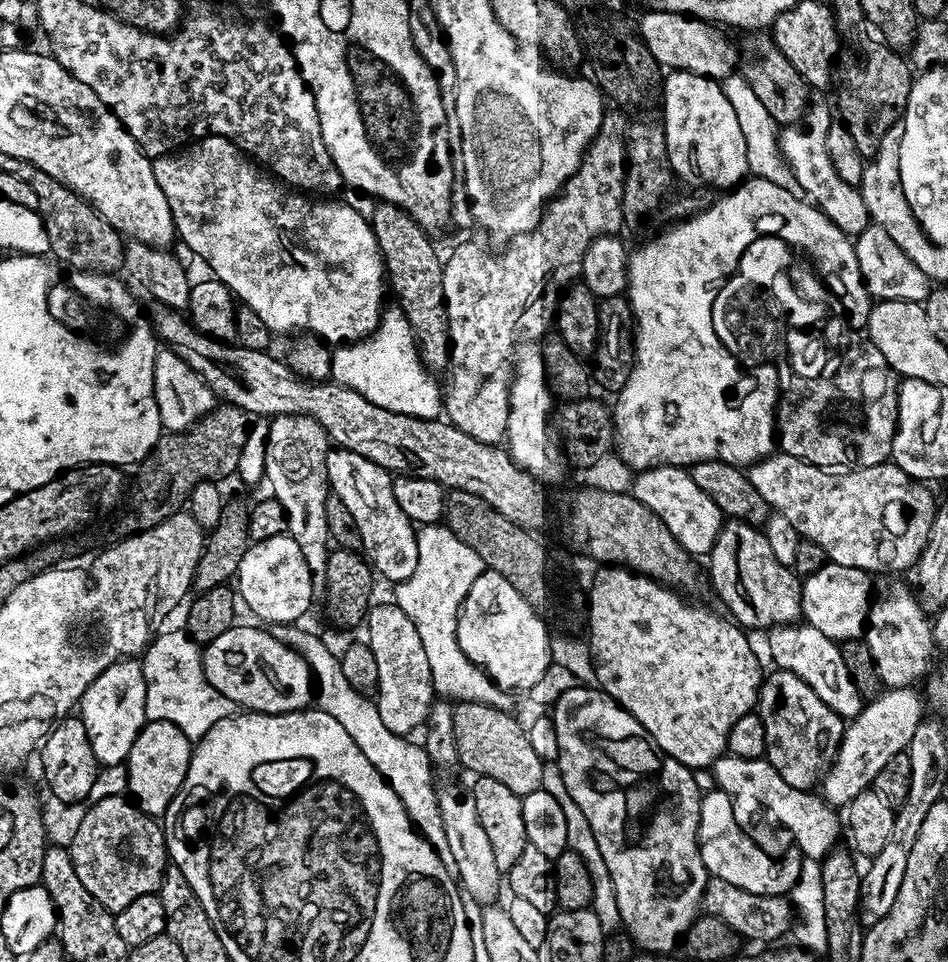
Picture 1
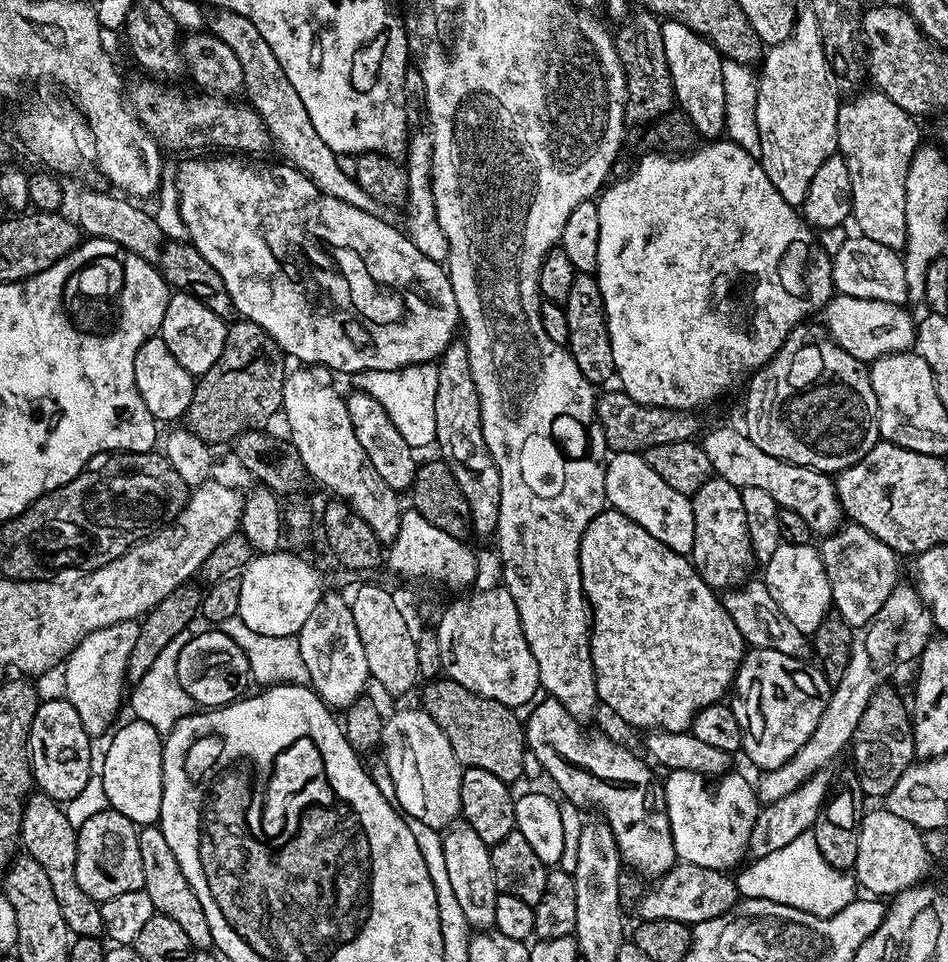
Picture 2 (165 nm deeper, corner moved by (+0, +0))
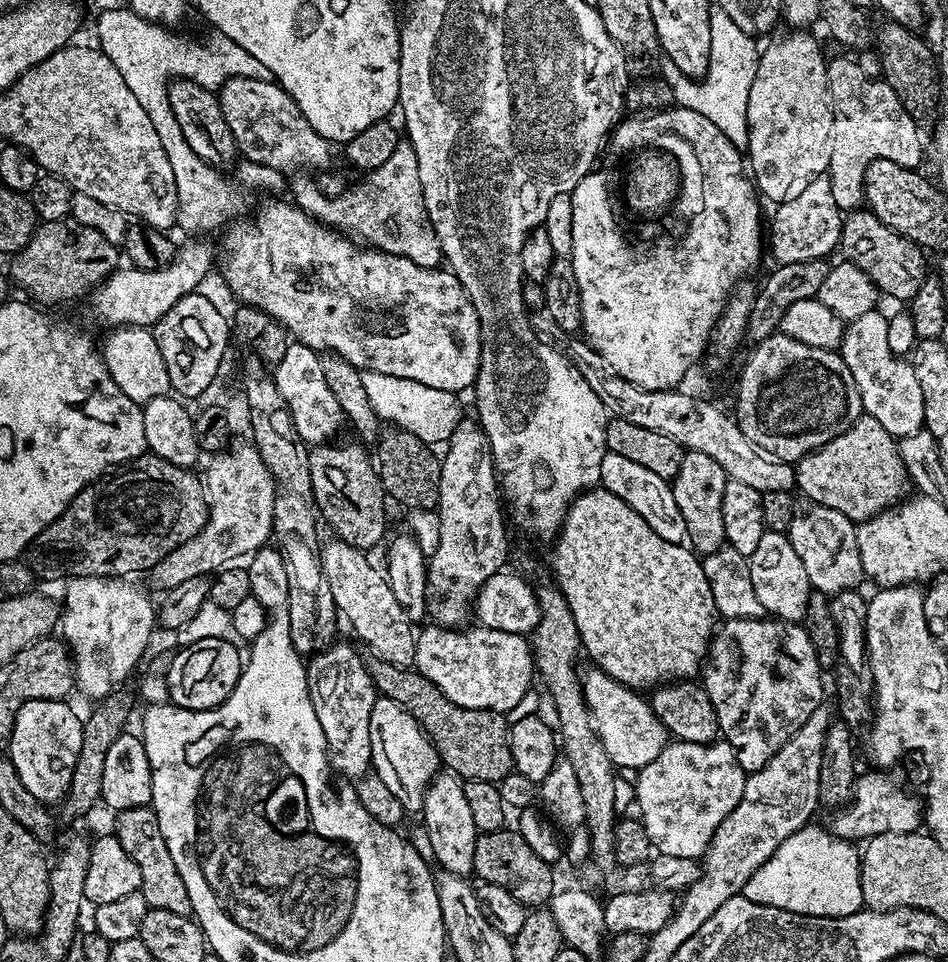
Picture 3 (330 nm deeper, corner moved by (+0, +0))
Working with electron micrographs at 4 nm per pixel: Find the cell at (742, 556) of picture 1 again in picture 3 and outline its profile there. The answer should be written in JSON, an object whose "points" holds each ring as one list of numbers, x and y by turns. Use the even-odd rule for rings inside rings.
{"points":[[685,451,682,466,678,466,678,474,670,482,674,502,678,502,678,510,682,510,682,518,686,521,687,543,692,551,701,557,725,547,722,494,726,494,728,480,722,466,718,466,718,462,714,462,714,458,709,458,708,455,701,452]]}

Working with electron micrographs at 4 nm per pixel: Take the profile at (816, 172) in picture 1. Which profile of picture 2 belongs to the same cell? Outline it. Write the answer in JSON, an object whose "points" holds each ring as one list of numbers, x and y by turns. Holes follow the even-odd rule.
{"points":[[800,28,789,35,788,39,771,45,763,53,759,68,755,116,757,133,760,136,758,163,768,181,782,194,784,201,796,206,803,201,804,194,808,191,808,182,818,166,822,166,822,162,826,162,837,151,836,125,829,114,827,116,824,113,824,96,820,93,820,71,825,71,826,63,816,28]]}

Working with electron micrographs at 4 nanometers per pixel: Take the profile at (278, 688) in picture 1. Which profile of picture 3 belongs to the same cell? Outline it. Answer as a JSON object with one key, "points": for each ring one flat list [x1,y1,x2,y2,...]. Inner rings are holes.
{"points":[[202,638,175,653,168,672,168,699,178,708,201,712,217,708,234,690,240,677,242,652,222,638]]}

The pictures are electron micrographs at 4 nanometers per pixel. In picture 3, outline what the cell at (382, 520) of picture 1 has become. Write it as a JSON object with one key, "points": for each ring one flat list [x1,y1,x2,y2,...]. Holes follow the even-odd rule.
{"points":[[292,342,289,343,286,354,282,354,282,358,274,364,278,394,286,398,286,406,290,406,294,426,305,444,309,446,331,441,335,437,332,435,346,424,342,406,338,406,338,398,334,398,330,386,326,386,320,357,321,353,317,349,299,342]]}

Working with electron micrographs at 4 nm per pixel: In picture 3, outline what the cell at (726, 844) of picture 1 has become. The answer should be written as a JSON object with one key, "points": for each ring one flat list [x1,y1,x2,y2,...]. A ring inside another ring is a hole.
{"points":[[685,740,669,742,662,750,662,754,654,758,654,762,639,769,637,776,640,776,636,780,636,804,640,807,638,816,644,823,653,849,662,856,691,860,703,857,707,852,726,814,730,814,730,810,738,806,746,779,746,773,736,757,736,751,728,743,695,744]]}

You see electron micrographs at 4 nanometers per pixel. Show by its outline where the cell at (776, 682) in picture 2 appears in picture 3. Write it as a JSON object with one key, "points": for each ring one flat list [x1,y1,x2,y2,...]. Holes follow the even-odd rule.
{"points":[[761,618,724,620,717,627,702,669,702,683,706,694,710,694,710,702,714,702,720,736,736,751,744,773,751,774,766,766,766,762,770,762,770,758,774,758,780,747,799,730,802,722,806,722,806,718,810,718,810,714,814,714,814,710,825,703,820,675,822,669,814,646,799,623]]}

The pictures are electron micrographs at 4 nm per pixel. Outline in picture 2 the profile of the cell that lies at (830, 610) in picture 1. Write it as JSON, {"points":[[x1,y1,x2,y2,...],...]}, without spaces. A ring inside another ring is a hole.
{"points":[[782,542,763,565,762,583,770,598,798,630,805,634,816,632,833,607,830,584,820,561,820,553,811,543,794,545]]}

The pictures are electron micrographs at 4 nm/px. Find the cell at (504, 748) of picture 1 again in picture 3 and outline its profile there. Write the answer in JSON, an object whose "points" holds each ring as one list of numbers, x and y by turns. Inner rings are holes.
{"points":[[375,658,369,659,367,666,377,693,398,702,402,710,406,710,419,722,421,730,432,739,432,745,440,755,441,765,449,773,459,776,461,781,481,780,496,784,513,771,508,741,510,724,501,713,455,705,438,686,412,666,403,668]]}

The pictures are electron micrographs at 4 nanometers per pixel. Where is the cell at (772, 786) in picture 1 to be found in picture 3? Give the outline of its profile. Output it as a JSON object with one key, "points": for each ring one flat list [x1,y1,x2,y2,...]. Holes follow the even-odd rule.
{"points":[[592,666,589,669,589,672,585,671,582,676,584,700,588,703,588,710,592,714,592,723,596,726,596,733,606,754,617,769,633,768,633,770,639,770,645,768,650,762,654,762,654,758,658,758,658,754,662,754,664,747,669,744,670,737,666,726,662,726,662,722,658,722,651,703,645,697,643,700,640,697,643,695,637,689,628,688,622,682,610,678,610,674,606,674,600,668]]}

